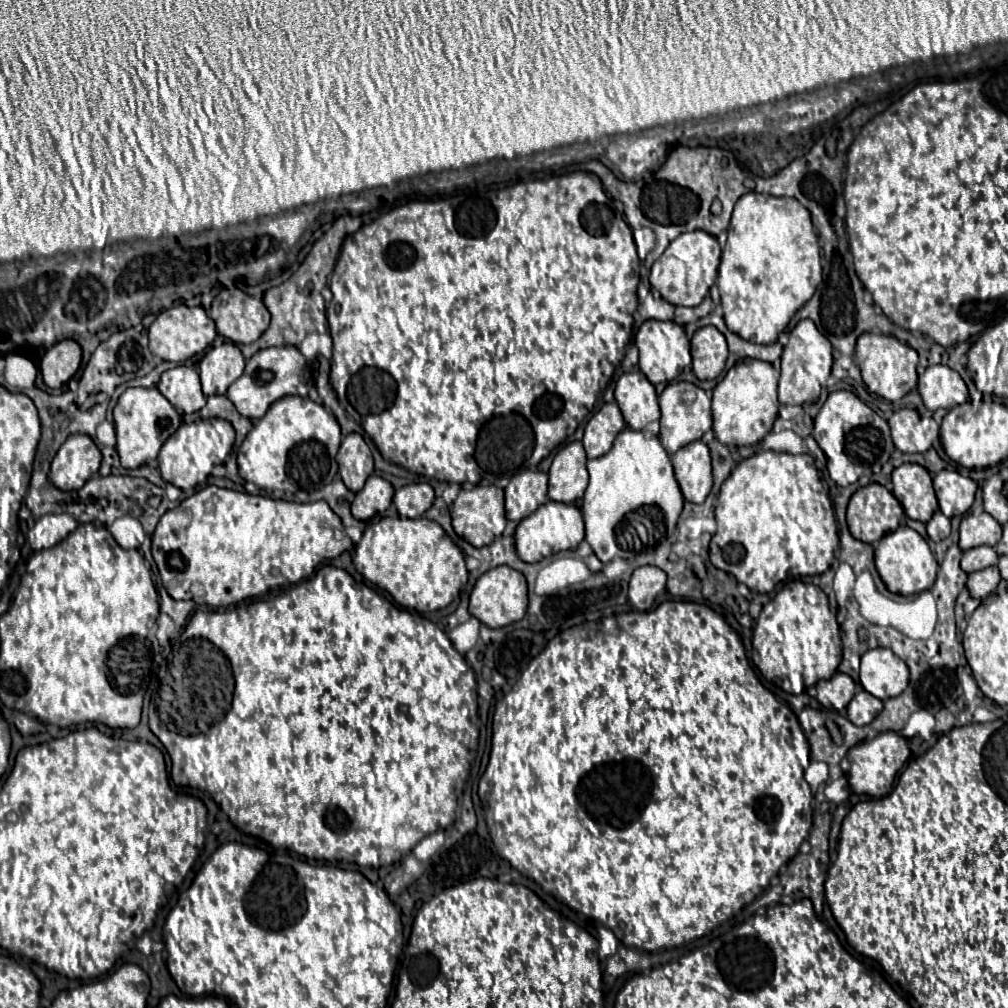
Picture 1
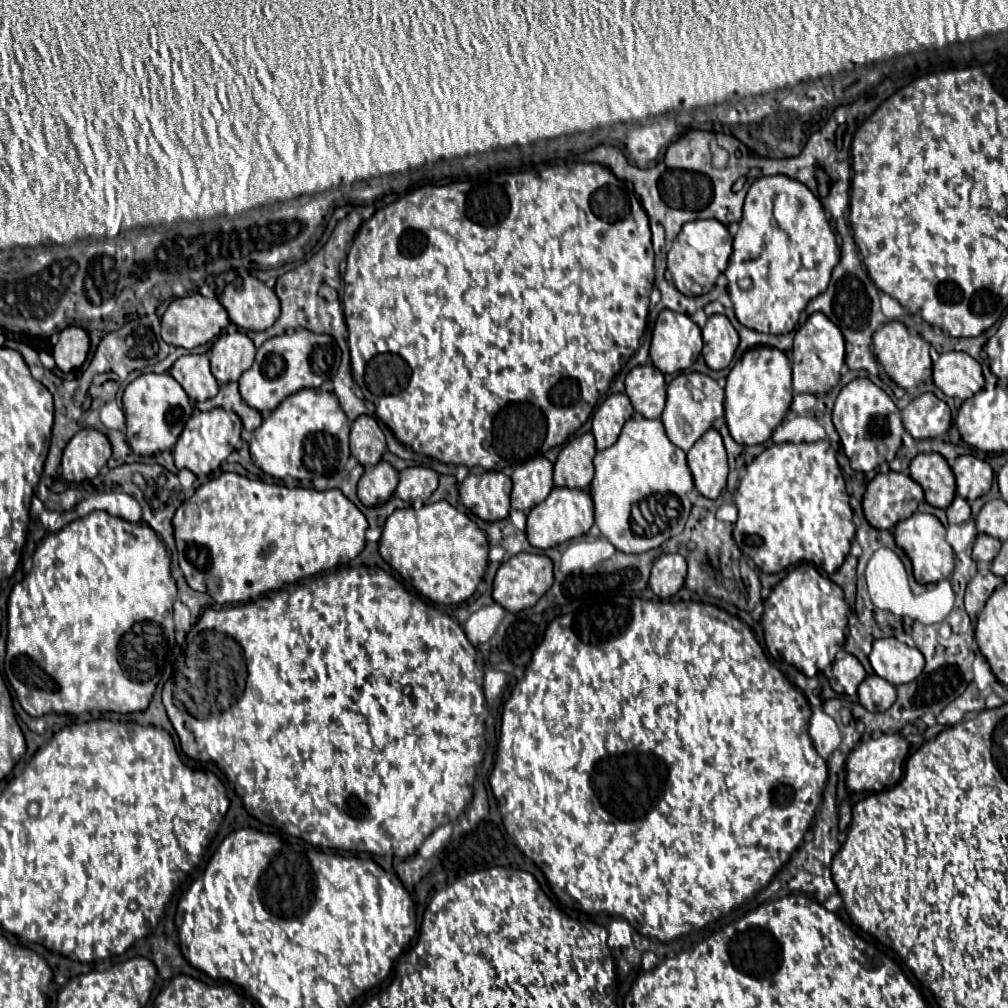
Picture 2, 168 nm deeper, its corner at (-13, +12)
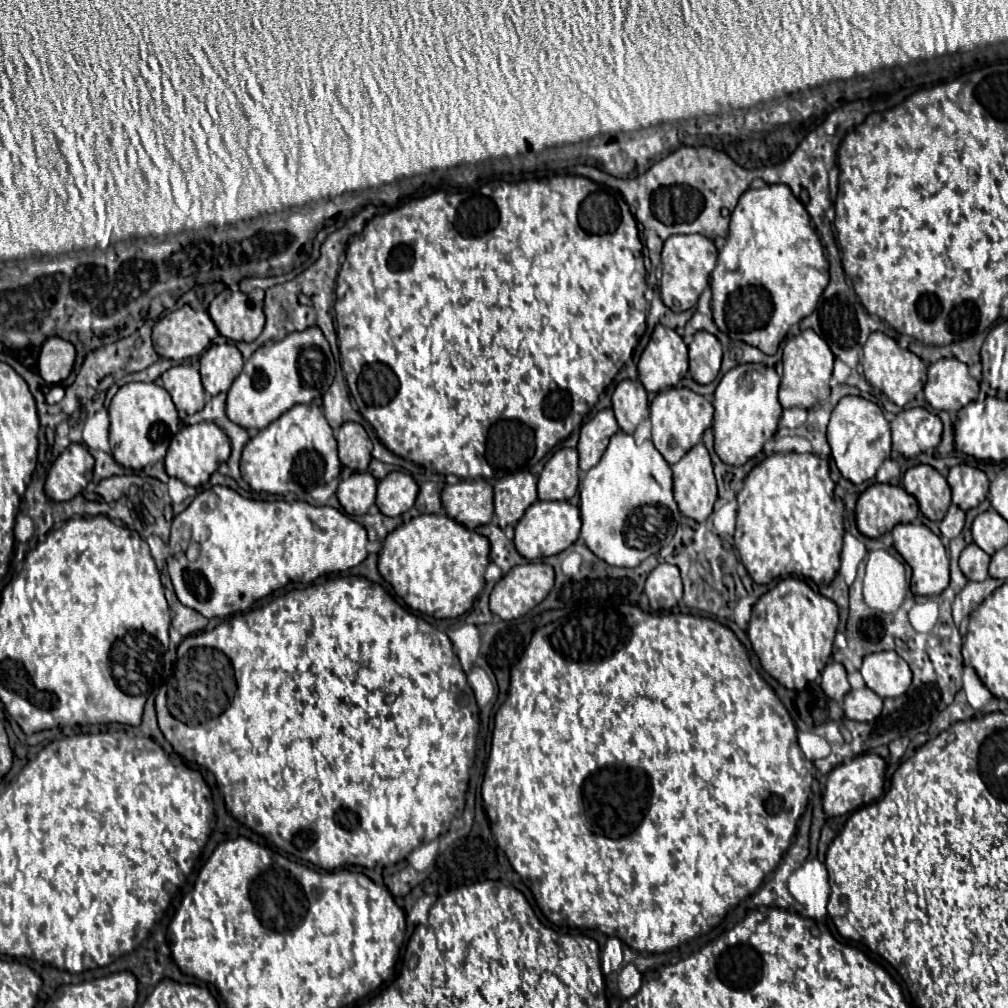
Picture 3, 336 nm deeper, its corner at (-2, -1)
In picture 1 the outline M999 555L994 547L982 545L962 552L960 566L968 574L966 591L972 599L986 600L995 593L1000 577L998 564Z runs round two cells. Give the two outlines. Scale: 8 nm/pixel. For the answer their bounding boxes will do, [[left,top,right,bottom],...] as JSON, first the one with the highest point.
[[960,545,999,574],[966,566,1002,600]]

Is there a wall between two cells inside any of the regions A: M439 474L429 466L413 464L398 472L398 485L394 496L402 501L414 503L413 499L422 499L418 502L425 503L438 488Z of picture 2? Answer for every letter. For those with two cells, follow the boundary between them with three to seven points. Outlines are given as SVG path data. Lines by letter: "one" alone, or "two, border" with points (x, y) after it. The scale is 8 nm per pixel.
A: one

